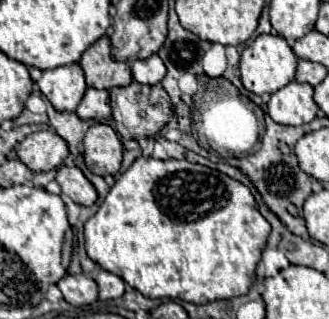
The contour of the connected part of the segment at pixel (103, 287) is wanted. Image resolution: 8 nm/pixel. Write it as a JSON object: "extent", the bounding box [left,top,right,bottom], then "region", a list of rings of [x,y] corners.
{"extent":[97,270,125,300],"region":[[[99,270],[97,274],[97,286],[99,286],[99,300],[111,300],[111,298],[119,298],[125,292],[125,280],[119,278],[113,272],[107,270]]]}

